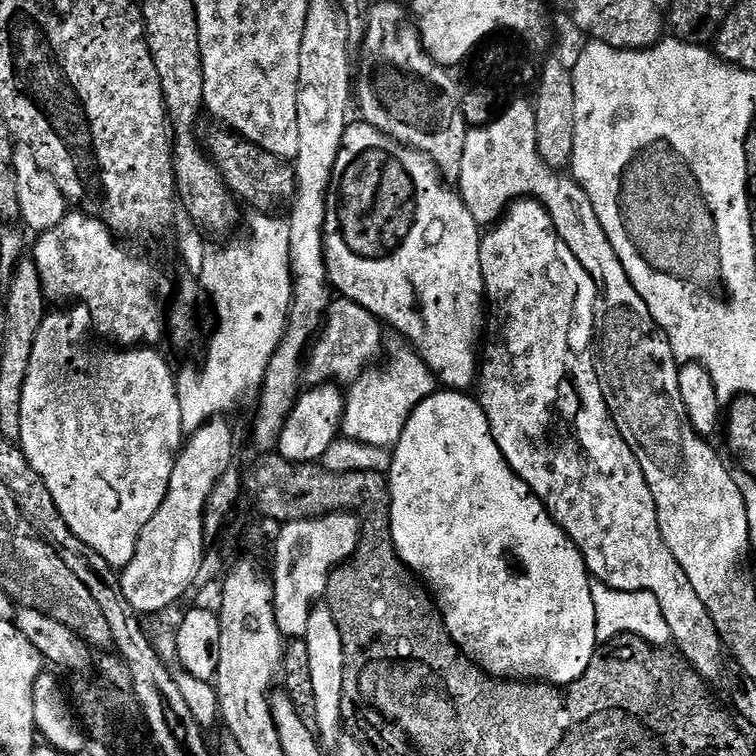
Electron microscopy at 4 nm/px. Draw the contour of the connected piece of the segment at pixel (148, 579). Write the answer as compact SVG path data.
M213 417L196 433L192 434L177 455L174 471L170 476L170 486L167 487L166 498L162 505L150 518L139 535L138 546L135 547L134 558L121 569L120 582L124 597L128 603L142 616L156 614L174 605L188 590L193 589L198 570L208 552L208 537L205 534L204 514L209 504L210 496L217 482L229 471L234 462L234 432L223 417Z

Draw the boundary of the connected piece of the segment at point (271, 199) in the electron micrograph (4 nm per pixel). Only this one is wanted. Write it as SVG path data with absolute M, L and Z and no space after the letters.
M223 131L209 134L206 151L216 163L224 183L241 201L249 200L256 210L276 210L283 200L295 200L296 169L285 157L270 154L270 150L262 150L262 146L250 142L237 132Z

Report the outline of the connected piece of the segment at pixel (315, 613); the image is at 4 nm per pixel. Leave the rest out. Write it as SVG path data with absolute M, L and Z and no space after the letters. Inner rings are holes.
M320 602L313 607L306 622L306 634L302 637L306 642L306 651L310 653L310 683L314 686L314 714L316 715L315 731L318 739L325 749L335 749L342 735L340 719L344 716L344 647L342 646L342 634L338 634L338 622L334 622L334 614L327 603Z

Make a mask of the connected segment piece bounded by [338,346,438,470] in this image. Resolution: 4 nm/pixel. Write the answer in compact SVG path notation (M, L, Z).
M408 346L396 351L381 368L373 367L365 371L358 380L347 389L344 402L343 435L357 440L360 444L351 444L341 439L338 452L344 455L345 465L355 466L360 470L368 470L380 460L380 452L376 448L391 450L395 448L398 438L409 421L410 414L438 388L438 381L415 349Z

